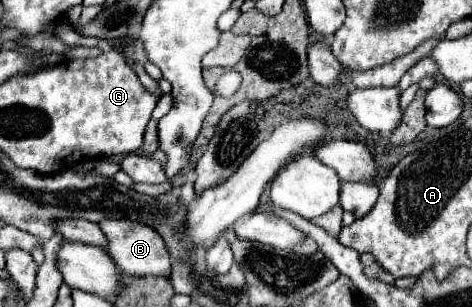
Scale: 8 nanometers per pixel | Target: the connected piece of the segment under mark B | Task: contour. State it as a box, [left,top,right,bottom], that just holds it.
[99,219,171,275]

